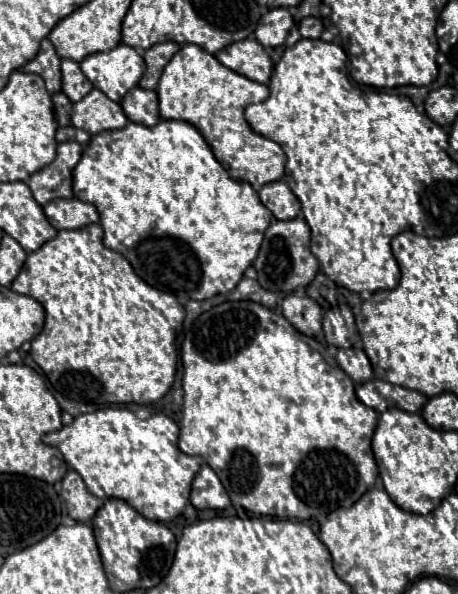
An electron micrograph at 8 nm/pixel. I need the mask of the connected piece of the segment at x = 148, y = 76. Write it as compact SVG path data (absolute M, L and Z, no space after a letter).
M162 42L162 44L154 44L152 48L146 50L144 60L146 60L146 74L140 80L140 88L148 88L154 90L158 86L158 80L162 76L164 66L170 62L170 58L180 50L180 46L176 42Z

